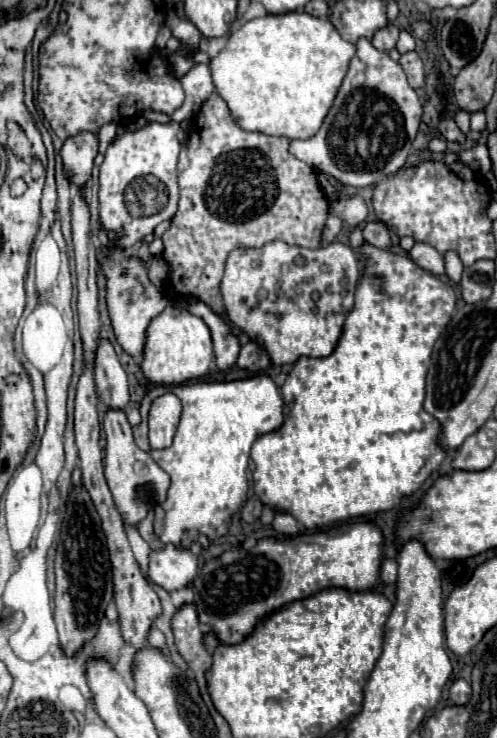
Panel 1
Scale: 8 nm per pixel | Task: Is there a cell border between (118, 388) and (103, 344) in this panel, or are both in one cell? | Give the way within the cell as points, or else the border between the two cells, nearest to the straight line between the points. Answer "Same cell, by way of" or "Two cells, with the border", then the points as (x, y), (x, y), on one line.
Same cell, by way of (110, 366)

